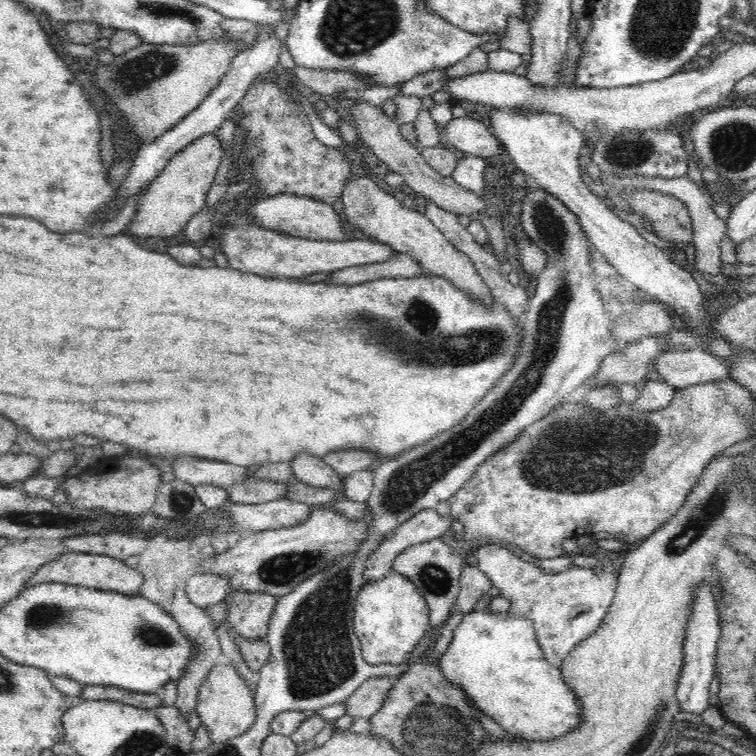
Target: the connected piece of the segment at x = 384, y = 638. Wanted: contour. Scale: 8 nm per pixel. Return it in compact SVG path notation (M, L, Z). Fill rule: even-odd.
M394 570L376 582L368 582L358 593L353 627L364 660L371 665L406 663L429 628L429 608L418 587Z

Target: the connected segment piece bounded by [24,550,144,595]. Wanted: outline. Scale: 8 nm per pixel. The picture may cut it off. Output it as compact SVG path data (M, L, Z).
M66 551L57 559L43 564L26 582L24 589L36 587L38 584L63 583L87 588L96 588L105 591L114 591L123 595L136 595L144 582L142 573L137 569L130 569L124 559L115 559L110 556L91 555Z

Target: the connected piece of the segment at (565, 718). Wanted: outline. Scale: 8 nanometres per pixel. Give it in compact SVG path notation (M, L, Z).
M472 611L465 614L453 630L453 638L440 657L440 671L448 683L460 685L466 699L486 716L490 716L504 730L518 739L548 742L570 734L582 722L582 707L578 695L566 684L560 667L550 664L539 645L534 625L523 616L510 616L507 612Z

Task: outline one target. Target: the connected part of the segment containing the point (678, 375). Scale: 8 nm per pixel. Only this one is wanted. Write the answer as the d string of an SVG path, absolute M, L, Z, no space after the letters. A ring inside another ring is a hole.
M694 349L680 352L664 352L653 363L651 376L662 375L665 382L684 389L728 378L731 368L723 358L708 351Z

